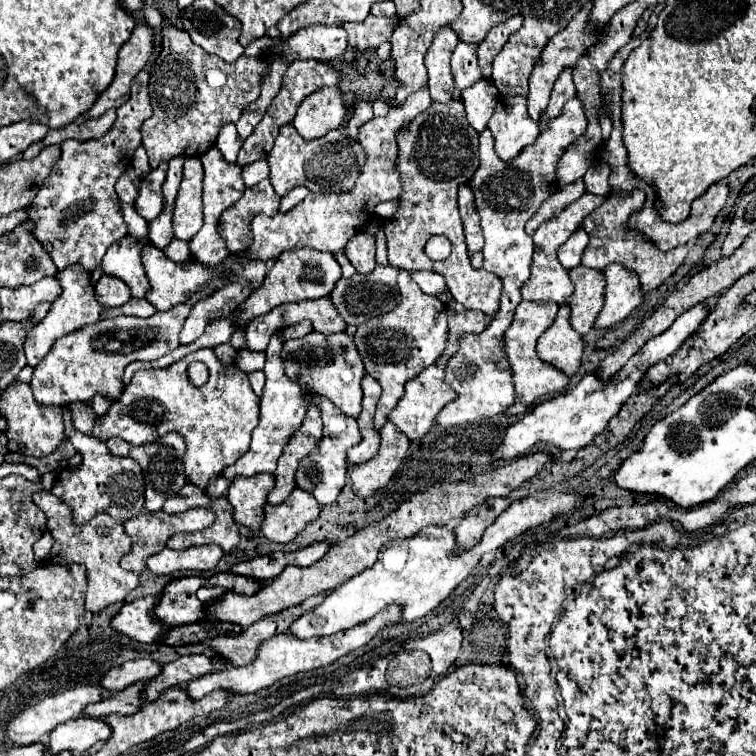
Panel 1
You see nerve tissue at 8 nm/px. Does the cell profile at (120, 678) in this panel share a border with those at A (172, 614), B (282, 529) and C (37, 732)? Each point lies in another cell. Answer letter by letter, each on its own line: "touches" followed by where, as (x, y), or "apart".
A: apart
B: apart
C: touches (106, 687)

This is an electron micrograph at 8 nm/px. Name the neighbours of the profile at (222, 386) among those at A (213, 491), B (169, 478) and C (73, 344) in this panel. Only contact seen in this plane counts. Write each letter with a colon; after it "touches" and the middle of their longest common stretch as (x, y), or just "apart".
A: touches (211, 479)
B: touches (185, 446)
C: touches (79, 401)

